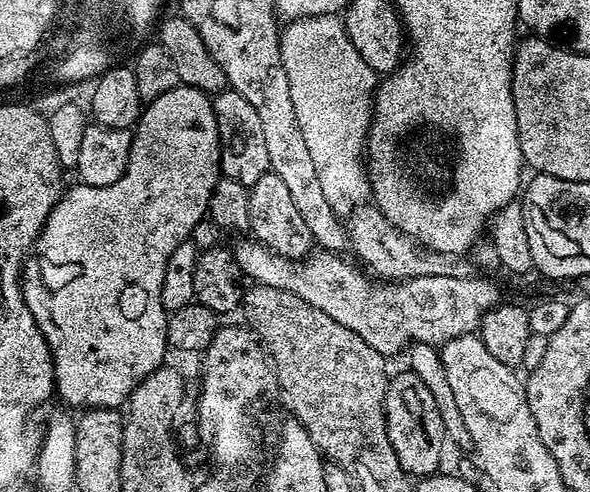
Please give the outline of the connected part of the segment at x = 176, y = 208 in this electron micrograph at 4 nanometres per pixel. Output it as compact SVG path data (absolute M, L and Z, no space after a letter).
M179 85L160 97L149 100L144 110L138 117L136 130L133 132L134 140L130 150L130 164L120 181L103 187L93 187L84 182L79 182L78 187L63 190L38 241L34 244L25 260L20 276L22 296L40 329L44 333L44 341L50 346L54 358L54 385L57 398L62 398L70 407L89 409L91 407L121 408L129 400L131 393L150 376L157 367L163 366L162 359L168 352L166 342L166 320L168 313L160 301L160 289L164 285L164 265L168 265L168 257L172 257L172 249L183 241L189 240L193 227L197 222L205 220L210 210L210 198L214 187L220 178L220 160L222 148L218 142L218 126L214 116L214 104L211 96L205 91L198 91L195 87Z

